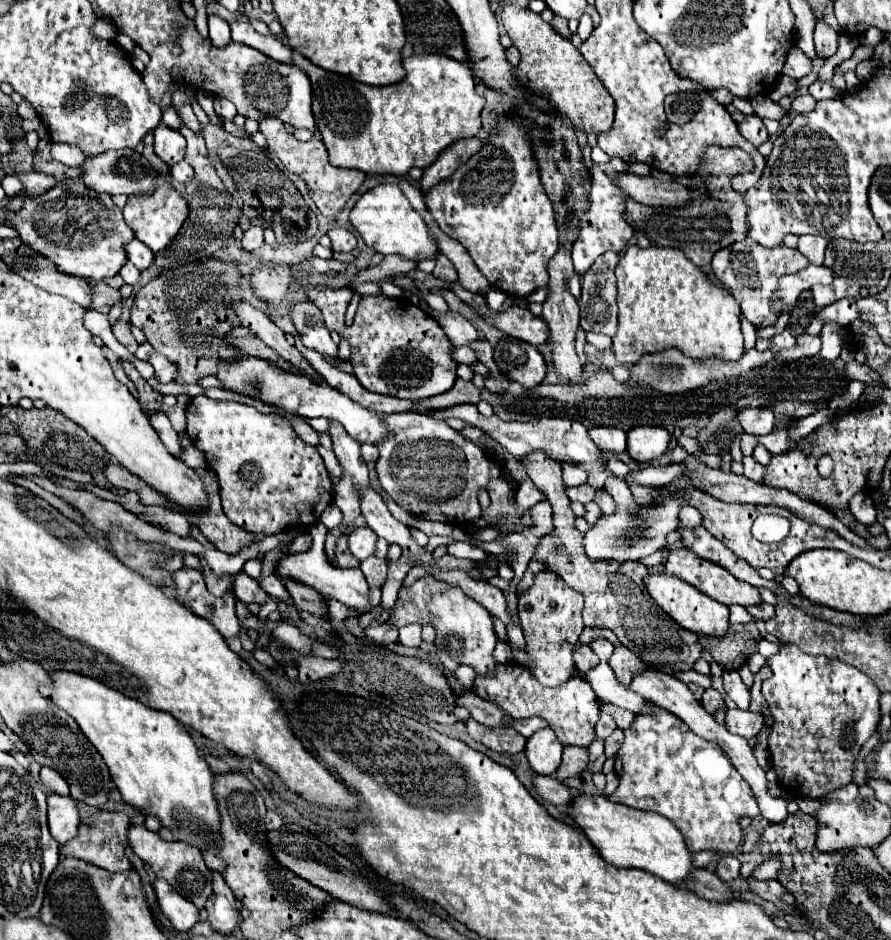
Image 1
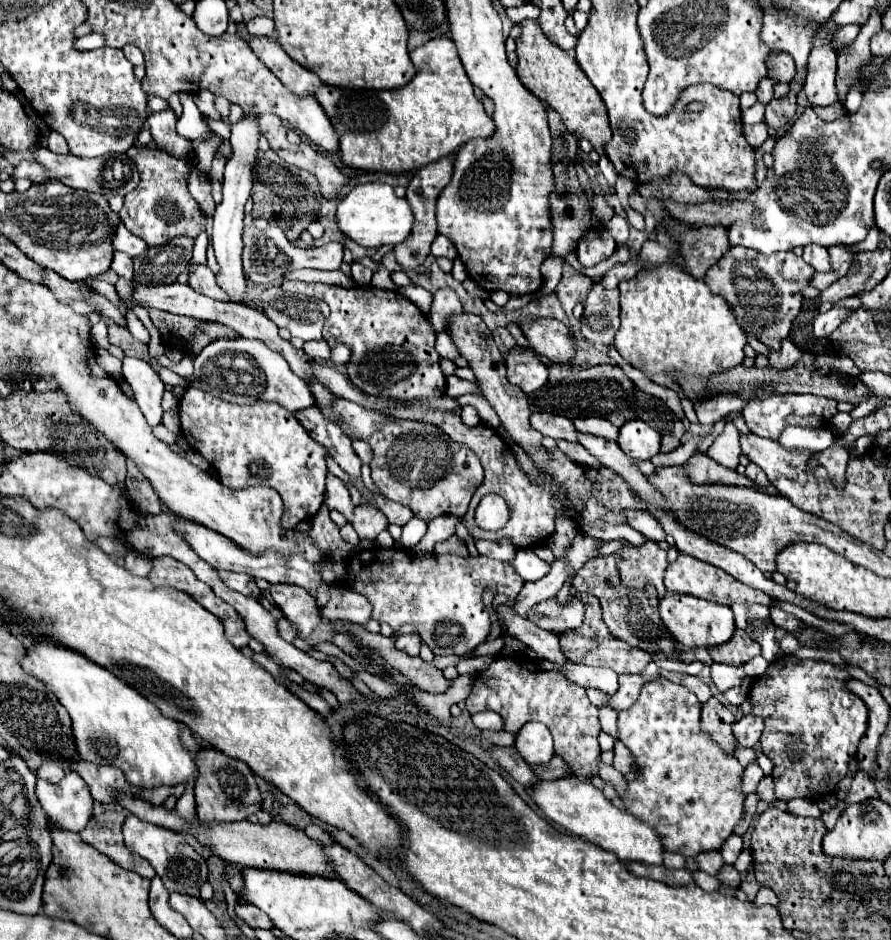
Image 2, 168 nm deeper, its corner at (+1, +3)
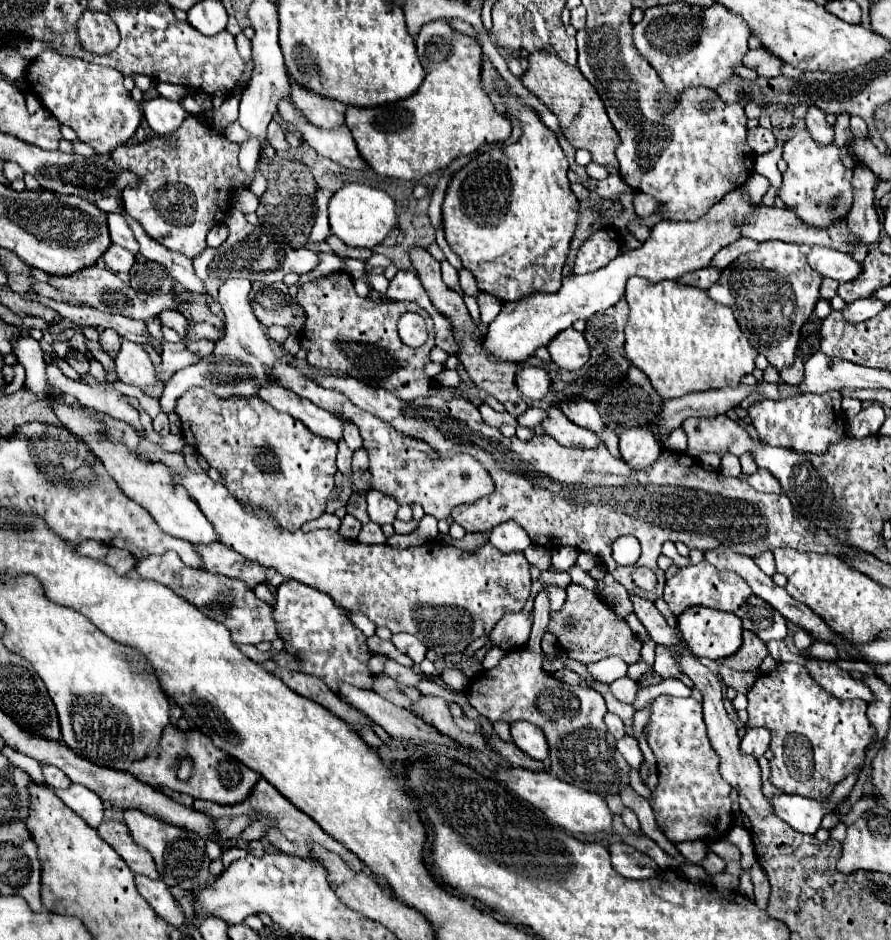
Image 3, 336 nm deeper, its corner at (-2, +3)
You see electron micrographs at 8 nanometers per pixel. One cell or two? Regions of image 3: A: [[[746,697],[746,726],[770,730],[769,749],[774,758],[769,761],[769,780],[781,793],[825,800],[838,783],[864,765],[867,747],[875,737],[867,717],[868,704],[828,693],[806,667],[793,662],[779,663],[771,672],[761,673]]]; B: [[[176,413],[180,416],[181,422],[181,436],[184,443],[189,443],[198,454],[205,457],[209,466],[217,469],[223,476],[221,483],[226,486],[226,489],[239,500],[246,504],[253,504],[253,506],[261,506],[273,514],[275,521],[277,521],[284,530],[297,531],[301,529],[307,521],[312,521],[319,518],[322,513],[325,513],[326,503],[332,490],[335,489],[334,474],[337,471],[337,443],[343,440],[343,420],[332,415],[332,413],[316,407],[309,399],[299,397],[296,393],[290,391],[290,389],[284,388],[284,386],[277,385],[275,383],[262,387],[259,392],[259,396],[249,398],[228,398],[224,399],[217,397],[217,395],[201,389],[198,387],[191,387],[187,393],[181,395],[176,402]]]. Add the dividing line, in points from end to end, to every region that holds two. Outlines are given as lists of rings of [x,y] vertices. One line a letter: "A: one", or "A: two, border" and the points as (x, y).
A: one
B: two, border (259, 395), (278, 410), (299, 420), (313, 434), (330, 438), (336, 443)

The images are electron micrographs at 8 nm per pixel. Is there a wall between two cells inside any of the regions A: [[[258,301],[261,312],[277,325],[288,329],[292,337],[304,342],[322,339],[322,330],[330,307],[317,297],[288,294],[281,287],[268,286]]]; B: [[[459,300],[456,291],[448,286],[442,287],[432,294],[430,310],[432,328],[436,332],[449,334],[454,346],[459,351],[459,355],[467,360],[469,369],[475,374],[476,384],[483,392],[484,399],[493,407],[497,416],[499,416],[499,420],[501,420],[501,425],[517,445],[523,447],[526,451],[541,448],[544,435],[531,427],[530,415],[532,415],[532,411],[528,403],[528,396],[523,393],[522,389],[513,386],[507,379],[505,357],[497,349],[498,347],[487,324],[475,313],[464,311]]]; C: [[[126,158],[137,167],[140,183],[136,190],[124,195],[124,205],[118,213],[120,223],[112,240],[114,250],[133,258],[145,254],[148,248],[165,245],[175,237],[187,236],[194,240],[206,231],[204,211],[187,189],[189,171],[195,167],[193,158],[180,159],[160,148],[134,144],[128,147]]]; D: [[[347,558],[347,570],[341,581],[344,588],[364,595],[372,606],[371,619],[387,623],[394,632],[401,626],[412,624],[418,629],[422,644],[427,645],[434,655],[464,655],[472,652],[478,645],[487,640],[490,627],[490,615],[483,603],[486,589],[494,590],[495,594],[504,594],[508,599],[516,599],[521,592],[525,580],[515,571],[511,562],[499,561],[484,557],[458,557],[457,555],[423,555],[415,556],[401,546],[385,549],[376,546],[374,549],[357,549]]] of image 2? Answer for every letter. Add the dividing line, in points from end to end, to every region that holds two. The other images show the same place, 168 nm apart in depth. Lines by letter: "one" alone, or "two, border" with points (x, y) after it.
A: one
B: two, border (462, 309), (445, 322), (444, 331)
C: two, border (120, 222), (138, 236), (148, 247)
D: one

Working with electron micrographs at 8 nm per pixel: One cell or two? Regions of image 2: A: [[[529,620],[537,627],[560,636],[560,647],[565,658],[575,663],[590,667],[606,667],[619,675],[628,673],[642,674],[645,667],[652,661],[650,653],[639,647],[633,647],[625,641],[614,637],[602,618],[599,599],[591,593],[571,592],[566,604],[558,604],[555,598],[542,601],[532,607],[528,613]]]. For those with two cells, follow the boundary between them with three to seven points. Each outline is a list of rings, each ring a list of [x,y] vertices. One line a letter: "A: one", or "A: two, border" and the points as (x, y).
A: two, border (571, 597), (577, 598), (584, 605), (581, 622), (576, 628), (565, 630), (559, 635)

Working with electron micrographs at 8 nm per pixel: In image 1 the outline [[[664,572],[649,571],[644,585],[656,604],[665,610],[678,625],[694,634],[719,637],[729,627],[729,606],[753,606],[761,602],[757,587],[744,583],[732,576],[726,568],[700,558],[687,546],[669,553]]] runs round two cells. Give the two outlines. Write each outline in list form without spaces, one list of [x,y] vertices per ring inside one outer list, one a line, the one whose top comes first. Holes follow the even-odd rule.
[[[682,546],[682,548],[678,548],[678,550],[672,550],[669,555],[666,564],[664,564],[664,571],[667,572],[667,574],[678,576],[678,578],[688,582],[688,584],[692,584],[692,586],[695,586],[695,588],[698,588],[698,590],[706,594],[706,596],[710,596],[710,598],[713,598],[717,602],[725,604],[726,606],[737,604],[744,607],[753,606],[761,602],[761,595],[757,587],[738,580],[738,578],[732,576],[726,568],[723,568],[723,566],[700,558],[700,556],[696,555],[696,553],[687,546]]]
[[[649,571],[645,576],[644,585],[656,604],[665,610],[678,625],[685,630],[694,631],[694,634],[719,637],[725,634],[729,627],[729,606],[717,602],[710,596],[702,593],[698,588],[688,584],[678,576],[667,574],[667,572]]]

